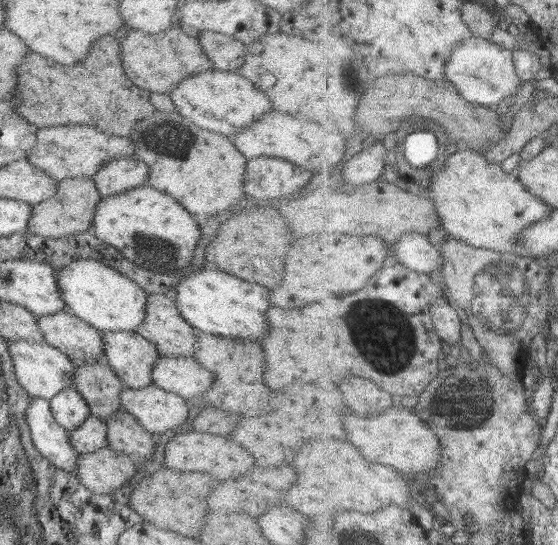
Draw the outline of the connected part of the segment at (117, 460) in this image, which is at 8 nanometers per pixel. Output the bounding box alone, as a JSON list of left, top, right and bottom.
[74,447,140,493]

